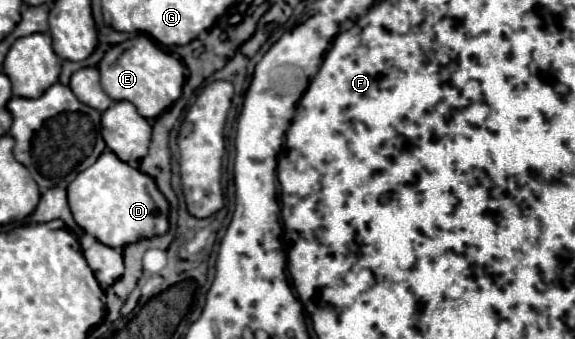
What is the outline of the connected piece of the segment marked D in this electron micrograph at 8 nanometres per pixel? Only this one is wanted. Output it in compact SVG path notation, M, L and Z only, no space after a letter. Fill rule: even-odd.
M104 151L94 165L80 171L67 186L67 199L74 221L100 243L124 247L136 237L154 237L168 231L168 201L156 189L152 177L132 169L112 151Z

